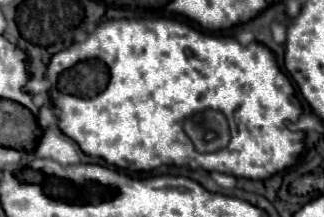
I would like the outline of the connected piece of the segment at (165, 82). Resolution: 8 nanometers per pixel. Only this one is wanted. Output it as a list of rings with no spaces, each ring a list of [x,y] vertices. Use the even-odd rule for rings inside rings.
[[[117,19],[117,21],[105,21],[101,23],[95,33],[89,35],[87,41],[83,43],[75,43],[73,47],[65,49],[65,51],[59,51],[57,55],[51,57],[51,61],[87,61],[87,59],[101,59],[105,61],[105,65],[109,67],[109,75],[105,79],[105,65],[101,61],[95,61],[95,65],[91,63],[77,63],[75,67],[67,69],[65,73],[61,73],[59,77],[59,91],[61,93],[69,93],[69,95],[61,95],[59,99],[53,99],[55,105],[61,109],[61,123],[59,123],[59,129],[71,137],[87,155],[93,155],[93,157],[101,157],[105,159],[107,163],[119,167],[119,169],[125,169],[125,171],[151,171],[159,165],[187,165],[191,169],[197,169],[197,167],[203,167],[207,171],[219,171],[219,173],[233,173],[235,177],[245,177],[245,179],[267,179],[291,165],[295,165],[295,161],[305,155],[307,147],[305,147],[305,133],[303,131],[291,131],[287,127],[287,121],[297,123],[301,113],[303,113],[303,105],[301,101],[297,99],[295,95],[295,89],[291,85],[291,81],[281,73],[279,65],[277,65],[277,59],[273,55],[271,49],[267,49],[263,43],[251,43],[251,45],[241,45],[234,37],[225,37],[218,34],[206,34],[200,31],[195,31],[193,27],[181,23],[181,21],[173,21],[173,19]],[[95,81],[107,81],[107,87],[101,87],[101,89],[95,89],[99,85],[95,85]],[[207,109],[213,109],[213,111],[221,111],[229,123],[229,131],[233,131],[233,137],[229,139],[229,143],[217,151],[207,151],[207,153],[199,153],[193,145],[193,141],[187,137],[185,129],[183,129],[183,123],[187,119],[195,121],[195,123],[201,123],[203,119],[203,113]]]

